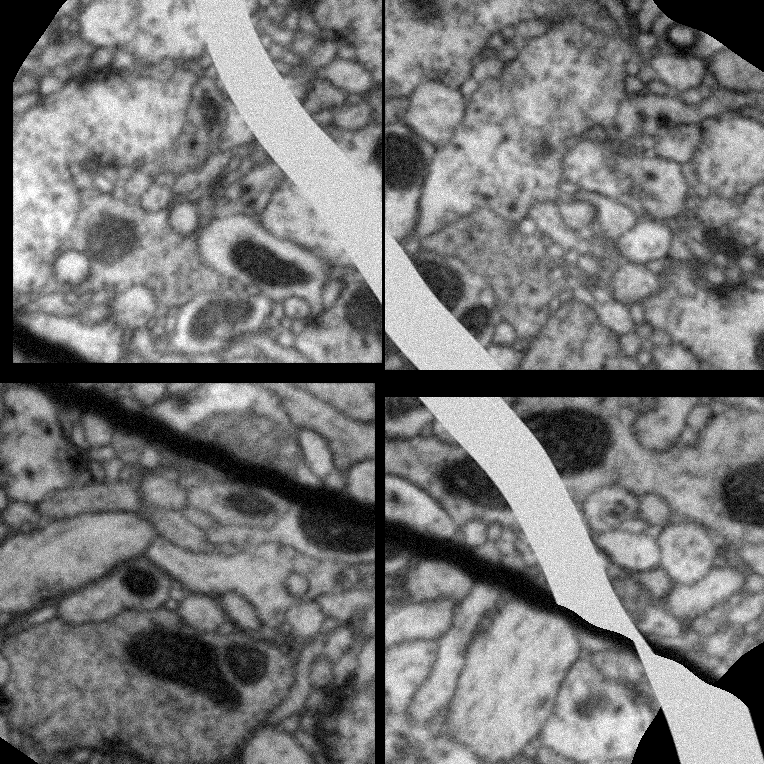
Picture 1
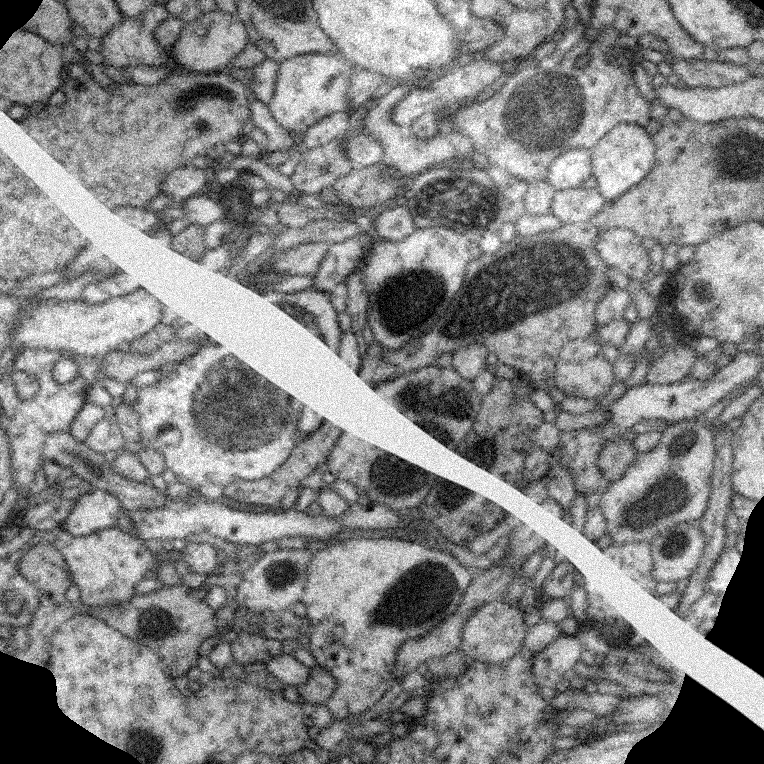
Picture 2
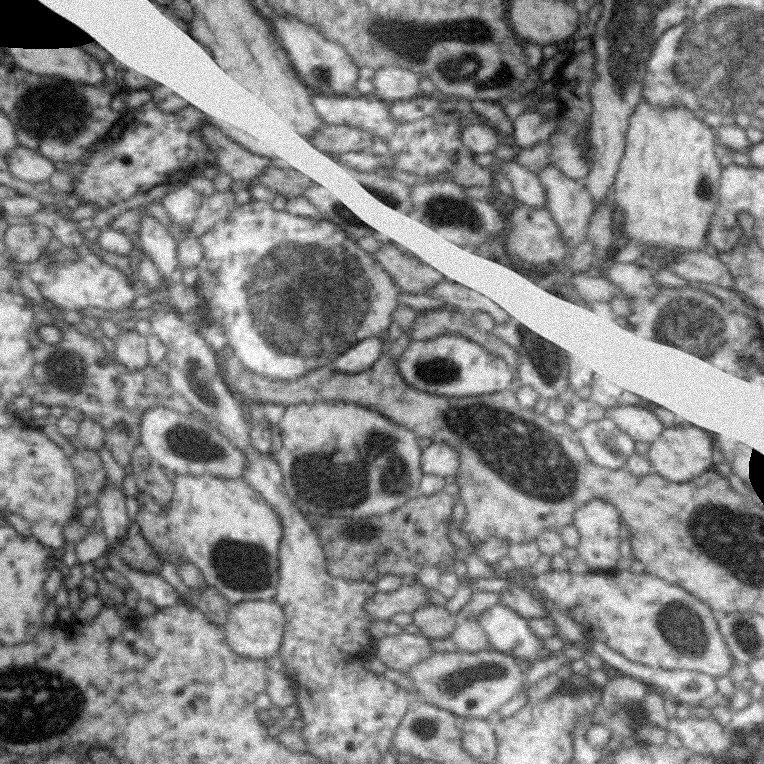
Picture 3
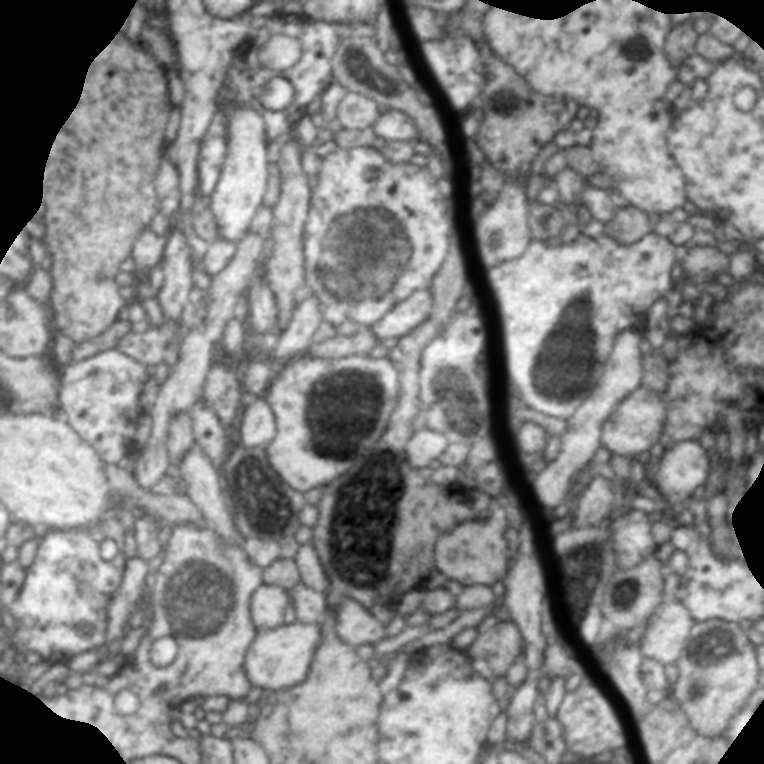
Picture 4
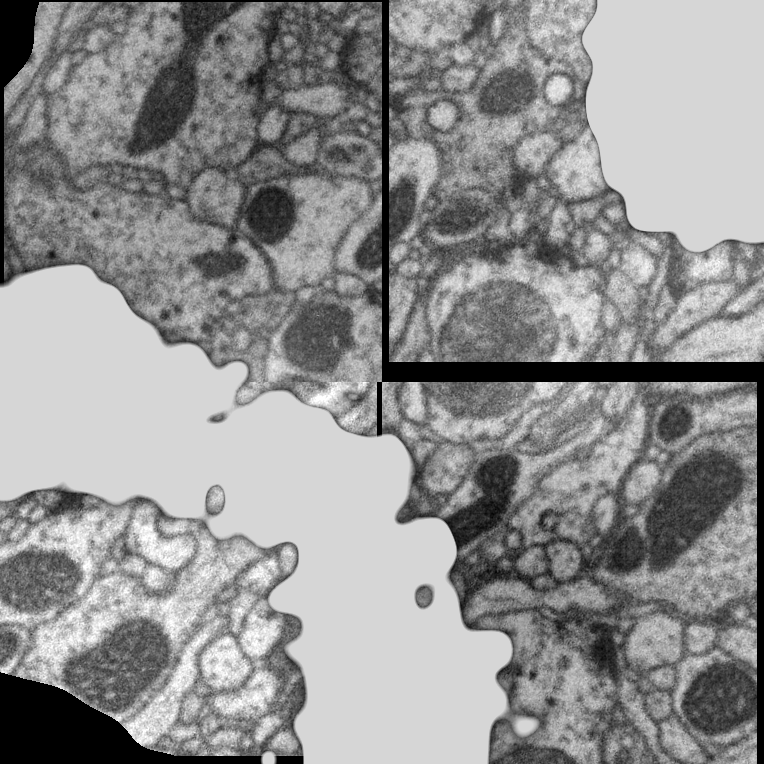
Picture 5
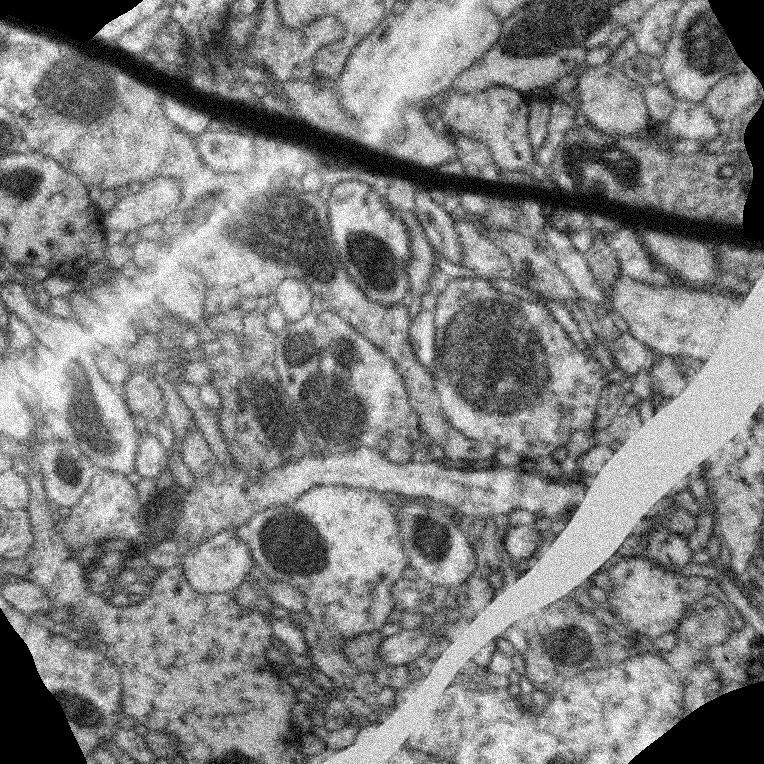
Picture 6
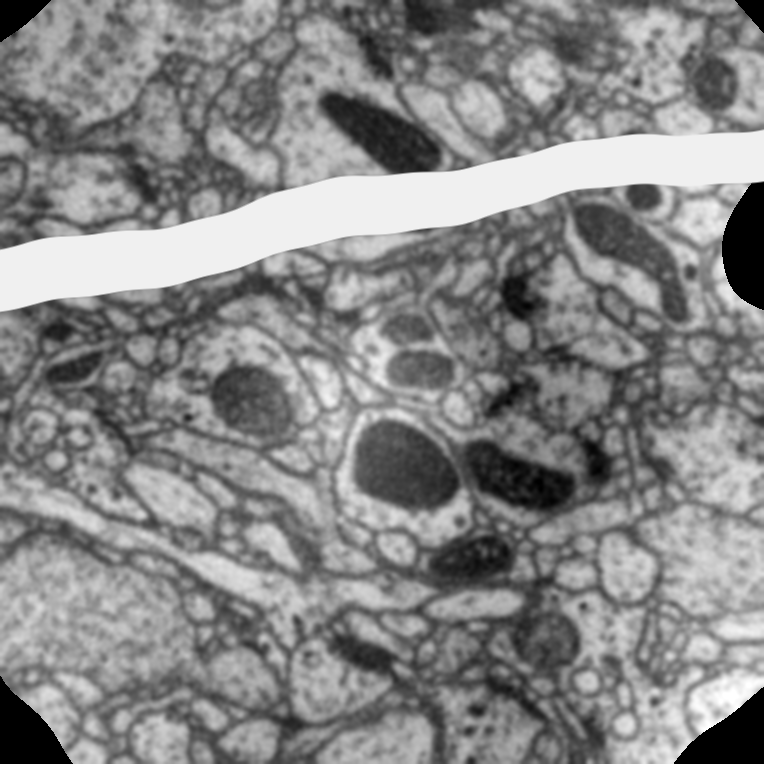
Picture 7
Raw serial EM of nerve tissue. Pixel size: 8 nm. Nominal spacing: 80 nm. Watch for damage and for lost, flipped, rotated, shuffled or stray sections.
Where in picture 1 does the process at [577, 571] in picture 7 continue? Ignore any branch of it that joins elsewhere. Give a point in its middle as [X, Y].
[637, 551]

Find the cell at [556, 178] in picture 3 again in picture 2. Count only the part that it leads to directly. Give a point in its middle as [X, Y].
[412, 156]

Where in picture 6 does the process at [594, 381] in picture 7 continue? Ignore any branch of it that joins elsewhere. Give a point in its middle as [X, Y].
[181, 296]

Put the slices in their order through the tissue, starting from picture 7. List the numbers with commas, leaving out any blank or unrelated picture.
7, 4, 2, 6, 3, 1, 5

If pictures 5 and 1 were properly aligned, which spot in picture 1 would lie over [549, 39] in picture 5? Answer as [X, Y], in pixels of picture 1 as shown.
[56, 218]

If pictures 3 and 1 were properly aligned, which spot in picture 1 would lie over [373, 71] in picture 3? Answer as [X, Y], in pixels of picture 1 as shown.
[180, 613]

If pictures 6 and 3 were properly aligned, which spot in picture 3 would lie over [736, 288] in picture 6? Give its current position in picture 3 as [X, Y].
[271, 26]

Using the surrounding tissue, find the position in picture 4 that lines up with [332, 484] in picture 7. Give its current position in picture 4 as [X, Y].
[300, 349]

